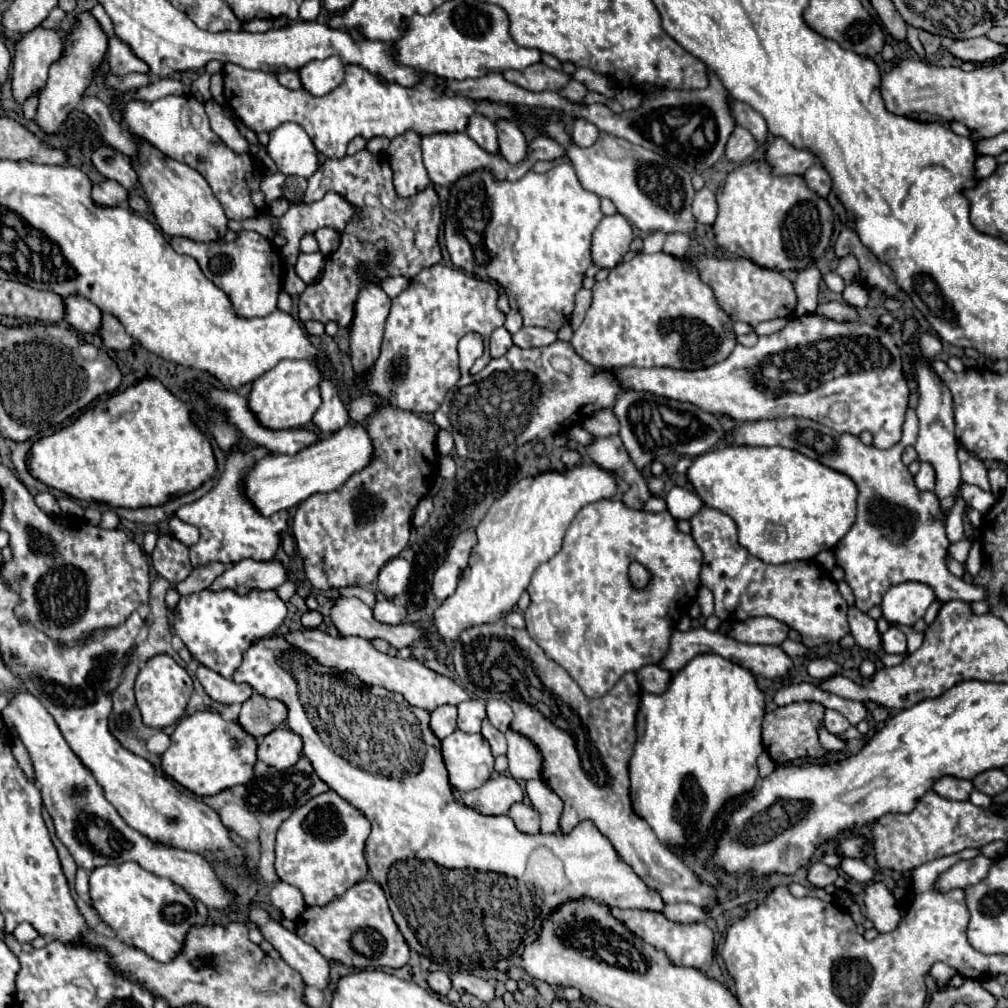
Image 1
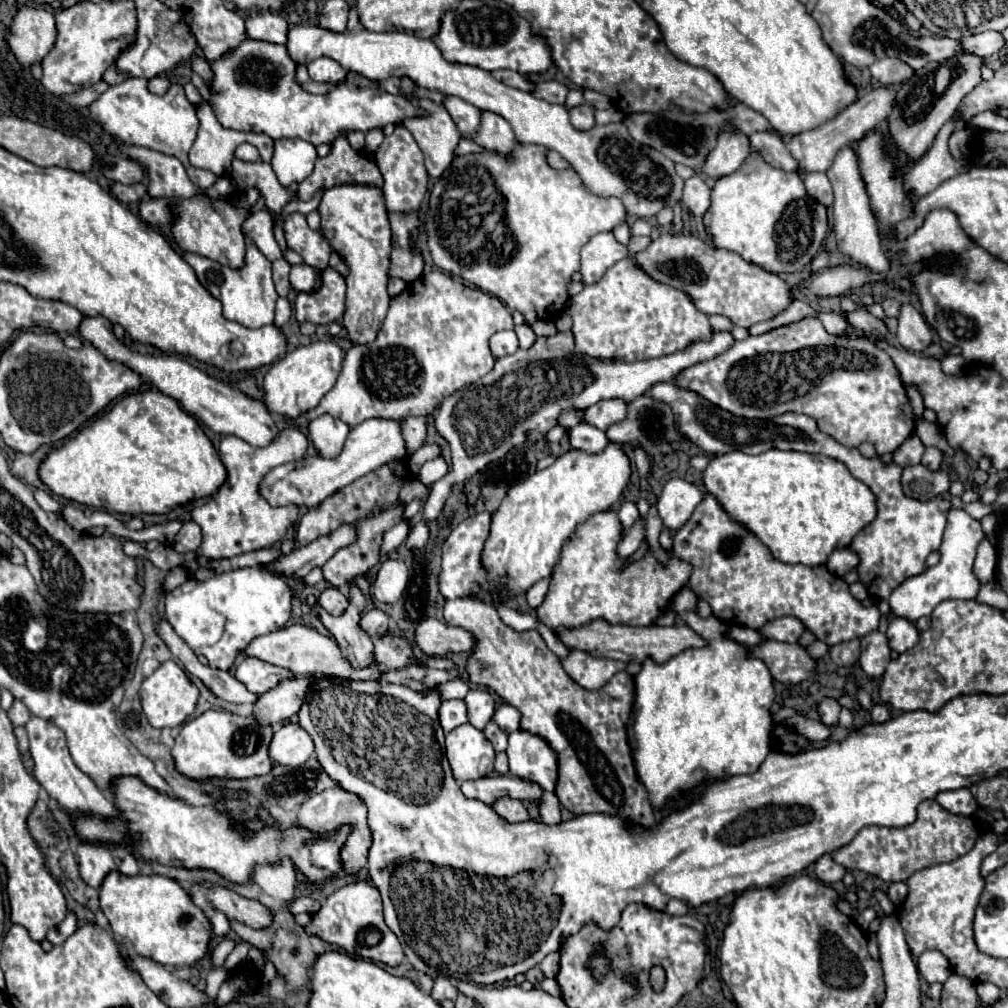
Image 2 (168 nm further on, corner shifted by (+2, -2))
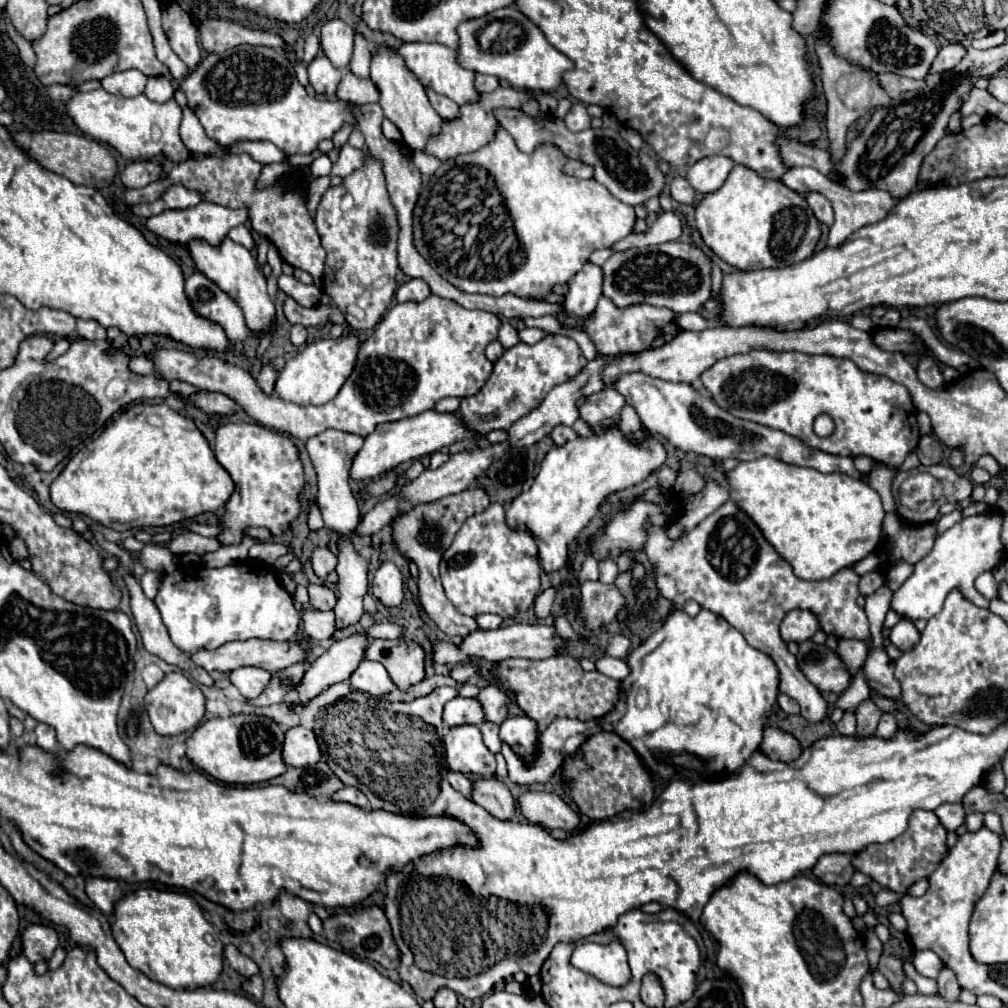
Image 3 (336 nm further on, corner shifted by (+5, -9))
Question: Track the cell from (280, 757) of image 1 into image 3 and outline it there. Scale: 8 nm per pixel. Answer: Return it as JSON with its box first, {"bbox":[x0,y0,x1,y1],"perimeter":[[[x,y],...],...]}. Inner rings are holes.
{"bbox":[282,727,322,767],"perimeter":[[[292,727],[286,731],[282,745],[282,761],[292,767],[316,765],[322,759],[316,735],[312,729]]]}

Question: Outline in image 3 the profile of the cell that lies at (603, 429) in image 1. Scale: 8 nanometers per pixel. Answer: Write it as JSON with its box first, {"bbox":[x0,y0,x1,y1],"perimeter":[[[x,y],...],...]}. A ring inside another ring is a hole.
{"bbox":[580,387,626,429],"perimeter":[[[604,387],[602,391],[586,397],[584,405],[580,407],[580,417],[592,429],[618,427],[620,411],[624,405],[626,405],[626,399],[614,387]]]}

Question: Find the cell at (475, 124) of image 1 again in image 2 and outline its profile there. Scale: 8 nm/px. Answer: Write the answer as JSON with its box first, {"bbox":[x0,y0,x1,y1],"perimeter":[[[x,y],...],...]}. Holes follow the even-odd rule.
{"bbox":[443,96,481,136],"perimeter":[[[445,96],[443,106],[451,114],[451,118],[457,124],[461,134],[471,136],[477,130],[479,122],[481,122],[481,110],[479,108],[475,108],[473,104],[469,104],[457,96]]]}

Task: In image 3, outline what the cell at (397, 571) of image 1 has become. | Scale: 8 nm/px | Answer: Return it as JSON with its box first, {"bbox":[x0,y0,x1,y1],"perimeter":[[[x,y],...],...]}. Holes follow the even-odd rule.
{"bbox":[372,561,404,607],"perimeter":[[[384,561],[378,567],[372,581],[372,593],[384,607],[398,607],[402,603],[404,583],[402,583],[400,569],[394,563]]]}

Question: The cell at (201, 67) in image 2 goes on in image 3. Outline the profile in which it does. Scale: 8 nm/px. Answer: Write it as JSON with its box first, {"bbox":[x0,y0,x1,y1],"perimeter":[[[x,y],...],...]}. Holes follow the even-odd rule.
{"bbox":[162,1,202,71],"perimeter":[[[174,1],[162,9],[162,27],[170,41],[172,51],[188,65],[190,71],[202,61],[198,47],[198,29],[190,13],[190,5],[184,1]]]}

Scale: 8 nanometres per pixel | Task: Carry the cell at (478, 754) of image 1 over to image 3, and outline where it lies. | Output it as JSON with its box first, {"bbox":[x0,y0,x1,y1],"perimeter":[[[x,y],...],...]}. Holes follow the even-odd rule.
{"bbox":[444,725,496,779],"perimeter":[[[460,725],[450,729],[444,737],[444,749],[450,771],[484,779],[494,777],[496,761],[494,755],[484,745],[478,727]]]}

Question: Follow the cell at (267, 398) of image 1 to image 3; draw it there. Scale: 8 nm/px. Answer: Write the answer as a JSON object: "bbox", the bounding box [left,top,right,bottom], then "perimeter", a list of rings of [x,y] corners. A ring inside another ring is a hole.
{"bbox":[274,337,358,405],"perimeter":[[[340,337],[340,339],[322,339],[316,343],[310,343],[302,353],[288,359],[282,371],[276,377],[274,391],[280,399],[296,405],[324,405],[336,397],[340,387],[344,385],[346,377],[354,369],[358,353],[358,337]]]}

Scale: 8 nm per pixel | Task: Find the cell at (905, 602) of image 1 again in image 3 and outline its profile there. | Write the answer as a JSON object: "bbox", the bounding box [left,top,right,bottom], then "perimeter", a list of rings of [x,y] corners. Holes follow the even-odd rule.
{"bbox":[890,513,1004,621],"perimeter":[[[984,513],[984,515],[974,515],[966,517],[948,531],[944,531],[936,543],[934,549],[930,551],[928,557],[918,561],[914,565],[914,573],[902,583],[898,591],[894,591],[890,607],[900,615],[910,621],[918,619],[930,619],[936,615],[944,599],[950,591],[958,589],[962,597],[972,601],[978,607],[988,607],[988,599],[984,599],[976,589],[974,589],[974,579],[984,573],[992,571],[992,567],[1004,557],[1004,545],[1000,541],[1000,531],[1002,531],[1002,513]]]}

